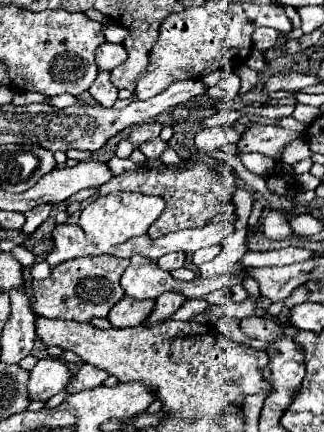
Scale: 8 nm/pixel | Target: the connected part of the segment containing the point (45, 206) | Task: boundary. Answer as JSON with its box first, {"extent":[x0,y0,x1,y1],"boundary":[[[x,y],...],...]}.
{"extent":[22,203,52,233],"boundary":[[[42,203],[42,205],[36,205],[34,209],[30,209],[26,213],[26,225],[22,227],[22,231],[30,231],[30,233],[36,231],[48,219],[50,211],[52,211],[52,205],[50,203]]]}

